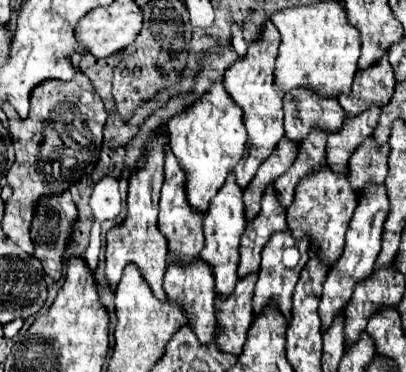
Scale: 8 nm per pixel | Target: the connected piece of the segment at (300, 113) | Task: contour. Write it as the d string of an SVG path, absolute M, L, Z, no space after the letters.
M293 88L283 96L285 110L285 136L293 142L301 142L311 128L323 128L335 132L345 120L345 112L335 96L313 96L309 88Z

